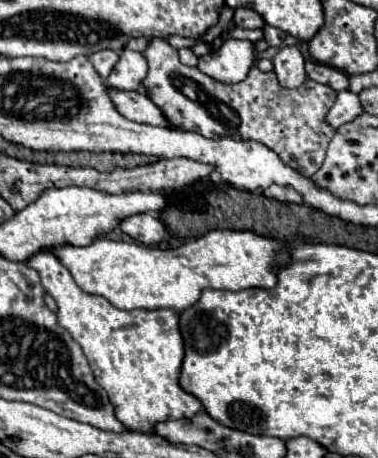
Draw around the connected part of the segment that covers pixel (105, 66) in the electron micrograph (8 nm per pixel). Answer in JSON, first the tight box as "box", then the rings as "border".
{"box":[90,51,118,79],"border":[[[98,51],[98,53],[92,53],[90,55],[90,61],[94,65],[94,69],[98,71],[98,75],[102,79],[106,79],[110,75],[110,71],[114,69],[114,65],[118,63],[118,53],[116,51]]]}

